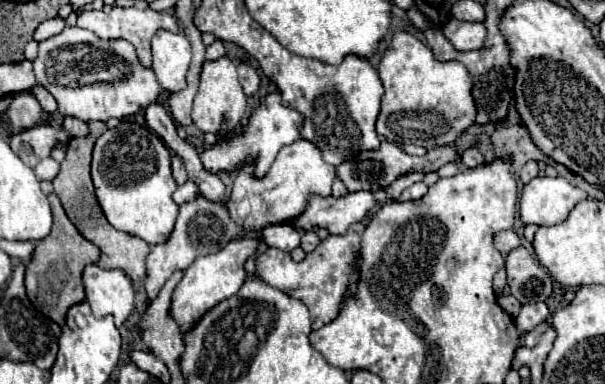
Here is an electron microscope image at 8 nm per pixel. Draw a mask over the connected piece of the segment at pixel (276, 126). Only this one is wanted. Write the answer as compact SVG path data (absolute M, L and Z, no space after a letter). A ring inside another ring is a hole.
M270 93L268 97L264 97L264 101L252 113L252 117L248 121L248 129L246 129L244 135L236 135L230 141L222 141L220 145L214 145L200 155L202 157L202 167L208 173L220 173L228 167L234 169L242 161L256 161L256 171L254 173L256 173L256 177L264 177L266 171L270 169L270 165L274 163L278 151L282 147L294 143L300 137L300 133L298 133L300 123L302 123L300 115L294 109L284 107L280 103L280 93Z

